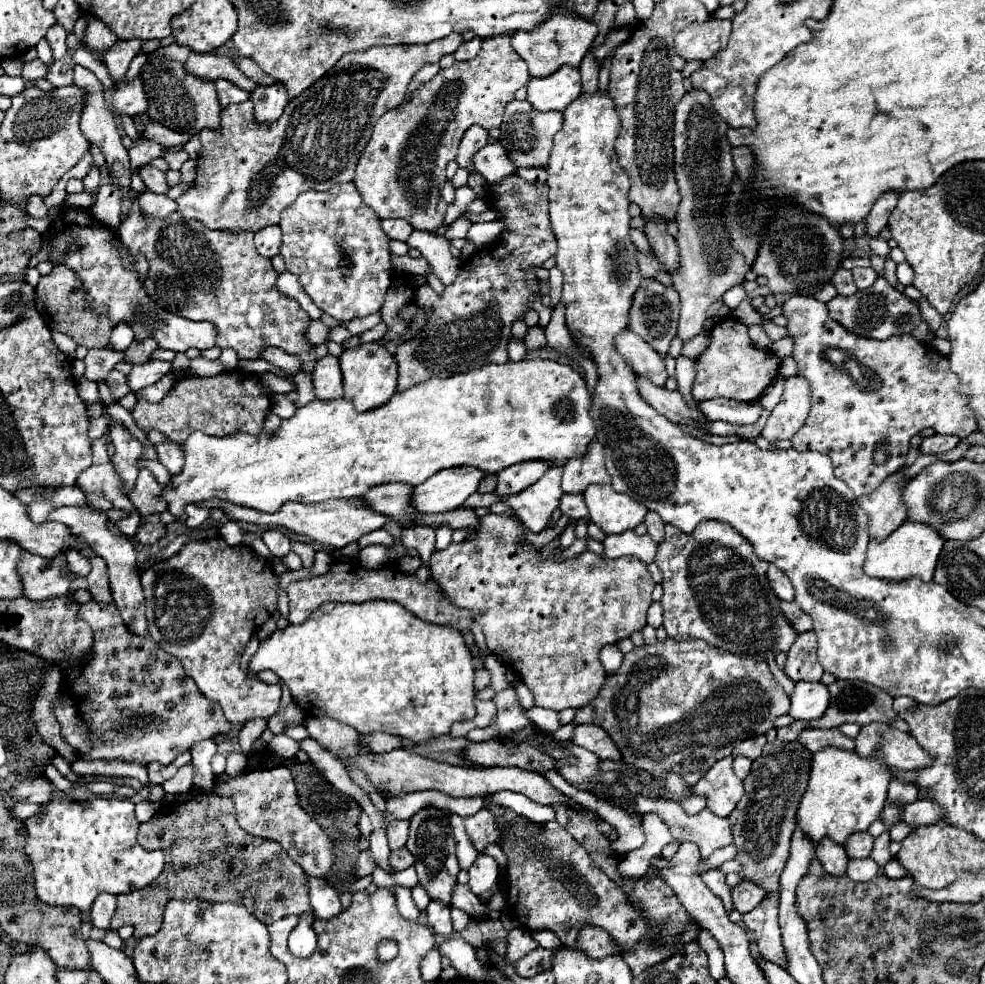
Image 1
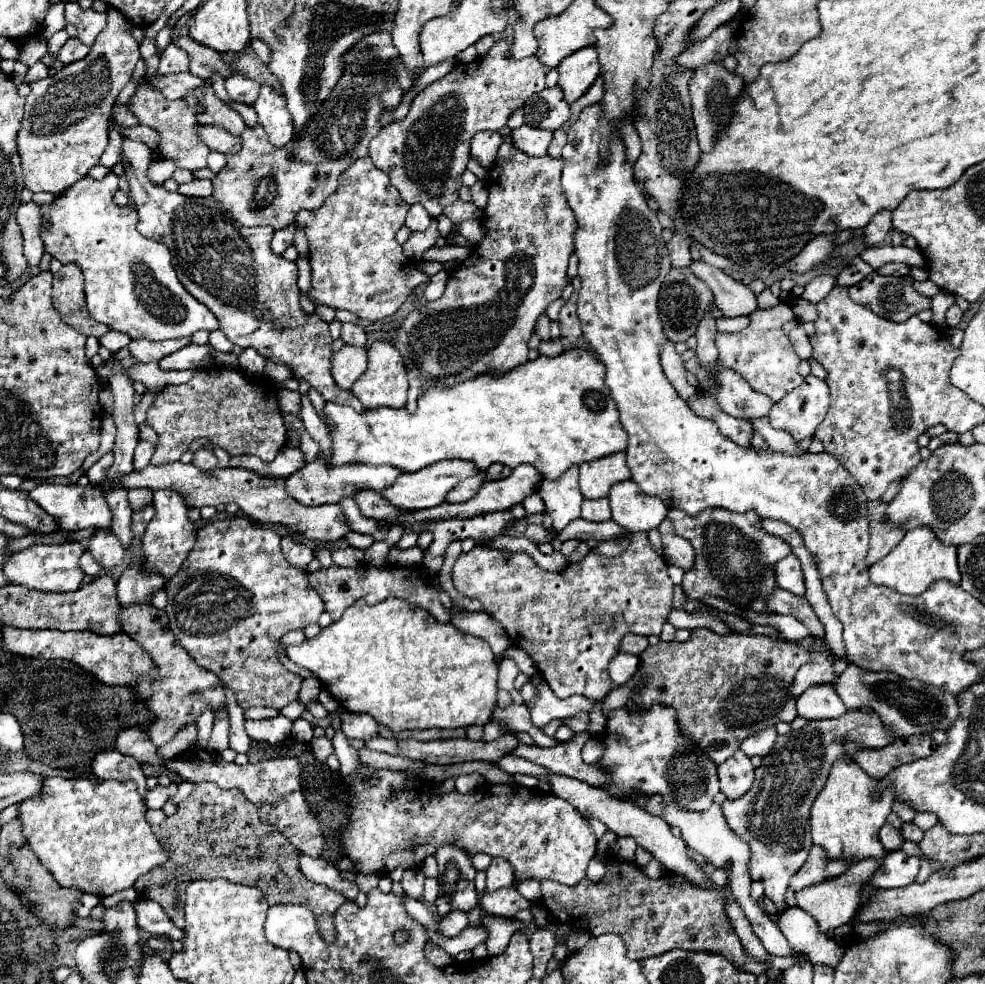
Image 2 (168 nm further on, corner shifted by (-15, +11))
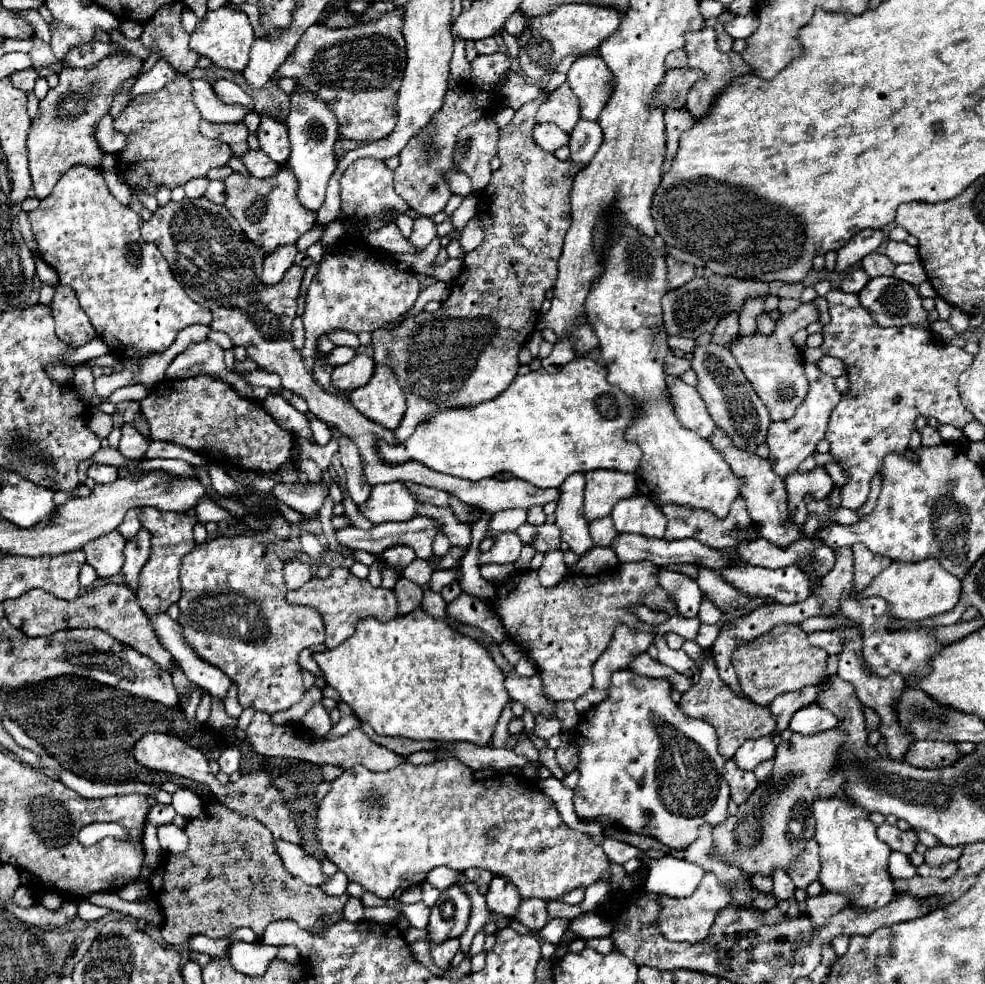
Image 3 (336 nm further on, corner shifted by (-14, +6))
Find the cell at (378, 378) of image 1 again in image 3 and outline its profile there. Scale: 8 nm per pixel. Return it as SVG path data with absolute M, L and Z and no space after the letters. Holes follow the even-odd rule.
M385 364L375 366L371 380L349 394L351 404L363 416L389 430L395 430L405 414L405 396L393 374Z

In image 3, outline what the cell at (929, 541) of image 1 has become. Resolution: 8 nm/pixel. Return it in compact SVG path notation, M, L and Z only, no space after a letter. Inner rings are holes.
M927 558L919 562L901 562L901 560L891 562L891 566L885 568L881 574L877 574L873 582L859 596L861 598L881 596L891 604L891 614L895 618L919 620L951 610L959 600L959 592L961 592L959 578L943 570L935 558Z

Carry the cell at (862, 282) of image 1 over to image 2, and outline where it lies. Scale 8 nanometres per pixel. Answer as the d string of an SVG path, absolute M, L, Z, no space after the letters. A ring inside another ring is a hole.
M888 263L888 265L880 267L878 271L880 271L882 275L900 275L900 277L904 277L904 275L910 273L910 267L904 265L904 263Z

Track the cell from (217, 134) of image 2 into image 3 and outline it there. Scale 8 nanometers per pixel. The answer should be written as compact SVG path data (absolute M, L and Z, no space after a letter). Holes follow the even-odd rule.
M249 150L247 154L239 156L239 160L247 166L249 174L253 174L255 178L269 178L279 170L279 164L275 164L265 152L261 150Z

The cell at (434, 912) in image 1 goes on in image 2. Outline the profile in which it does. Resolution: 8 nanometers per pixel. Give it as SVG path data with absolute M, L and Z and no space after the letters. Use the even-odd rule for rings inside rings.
M454 911L452 915L446 915L438 921L438 933L444 937L456 937L464 931L464 927L468 927L468 915L462 911Z

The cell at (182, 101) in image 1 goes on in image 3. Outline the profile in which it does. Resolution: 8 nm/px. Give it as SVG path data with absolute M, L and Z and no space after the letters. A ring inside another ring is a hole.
M201 120L199 132L205 138L215 138L215 140L229 144L231 150L235 152L235 156L241 156L247 152L247 134L249 132L247 132L245 124L215 124L215 122Z

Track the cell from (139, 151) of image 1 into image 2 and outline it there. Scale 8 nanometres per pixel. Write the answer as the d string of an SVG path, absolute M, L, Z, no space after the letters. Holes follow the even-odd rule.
M134 125L134 127L118 127L120 135L126 137L126 139L132 139L132 141L140 141L140 143L146 143L150 149L156 149L156 131L152 131L150 127L146 125Z

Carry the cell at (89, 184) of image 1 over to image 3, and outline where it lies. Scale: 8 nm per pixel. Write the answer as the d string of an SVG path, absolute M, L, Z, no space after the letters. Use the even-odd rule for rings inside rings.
M73 166L67 170L53 188L53 194L47 196L37 210L29 212L29 222L33 226L41 258L57 270L59 282L73 286L81 308L115 356L131 358L135 354L163 352L183 328L191 324L211 324L211 312L195 304L185 294L183 286L179 286L179 282L173 278L167 260L155 248L155 244L141 240L141 216L113 198L99 170L87 166Z

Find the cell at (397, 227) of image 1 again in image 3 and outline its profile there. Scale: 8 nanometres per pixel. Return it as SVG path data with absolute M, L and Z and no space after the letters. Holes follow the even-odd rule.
M419 216L419 218L413 220L413 234L411 234L409 242L411 242L415 248L423 250L423 248L435 238L435 234L437 234L437 230L435 230L435 222L433 222L431 218L423 218L423 216Z

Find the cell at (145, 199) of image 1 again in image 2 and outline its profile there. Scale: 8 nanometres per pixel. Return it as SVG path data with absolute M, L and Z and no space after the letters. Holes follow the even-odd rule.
M194 179L186 185L180 185L178 191L188 197L210 197L214 189L212 189L212 181L208 181L208 179Z

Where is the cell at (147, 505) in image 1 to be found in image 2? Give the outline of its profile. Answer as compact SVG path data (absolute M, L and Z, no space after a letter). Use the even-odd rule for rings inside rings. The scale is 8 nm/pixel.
M232 367L198 371L184 385L164 387L146 413L146 423L160 437L150 463L178 461L196 439L208 439L230 455L256 455L270 463L288 439L284 437L284 419L276 395L276 387L266 379L260 385Z

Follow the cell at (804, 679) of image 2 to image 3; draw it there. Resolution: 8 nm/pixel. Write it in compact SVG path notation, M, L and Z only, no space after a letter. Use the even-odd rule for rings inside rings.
M807 686L807 688L801 688L799 692L785 692L785 694L779 694L773 702L771 702L771 712L777 720L777 732L783 732L787 726L789 726L789 720L791 716L807 706L807 704L813 704L817 700L817 694L819 694L819 686Z

